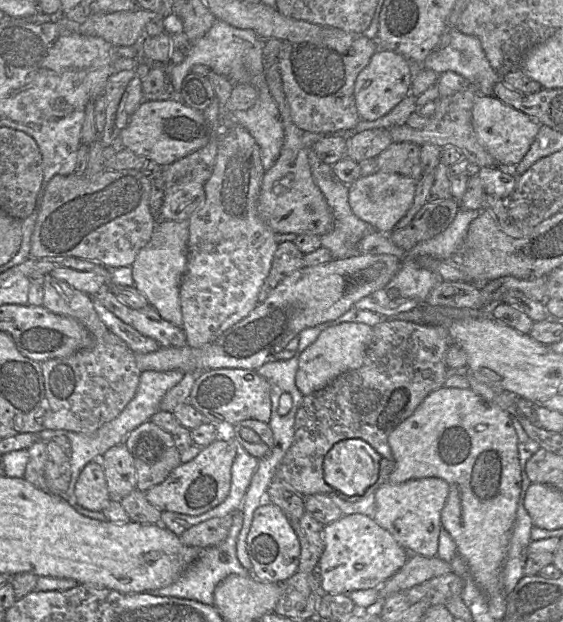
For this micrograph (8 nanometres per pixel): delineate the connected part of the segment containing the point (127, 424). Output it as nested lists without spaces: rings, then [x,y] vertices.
[[[171,370],[165,372],[144,371],[141,372],[139,385],[135,396],[127,404],[124,410],[112,421],[105,423],[99,429],[92,433],[82,434],[71,432],[68,430],[51,430],[43,429],[38,433],[39,439],[48,442],[54,440],[59,435],[65,435],[71,443],[70,465],[71,480],[69,487],[63,495],[69,502],[74,499],[75,485],[78,477],[86,464],[93,460],[101,460],[102,455],[111,447],[123,443],[128,434],[140,426],[142,423],[151,419],[151,417],[159,410],[159,405],[164,395],[174,386],[176,386],[183,378],[184,372],[181,370]]]

